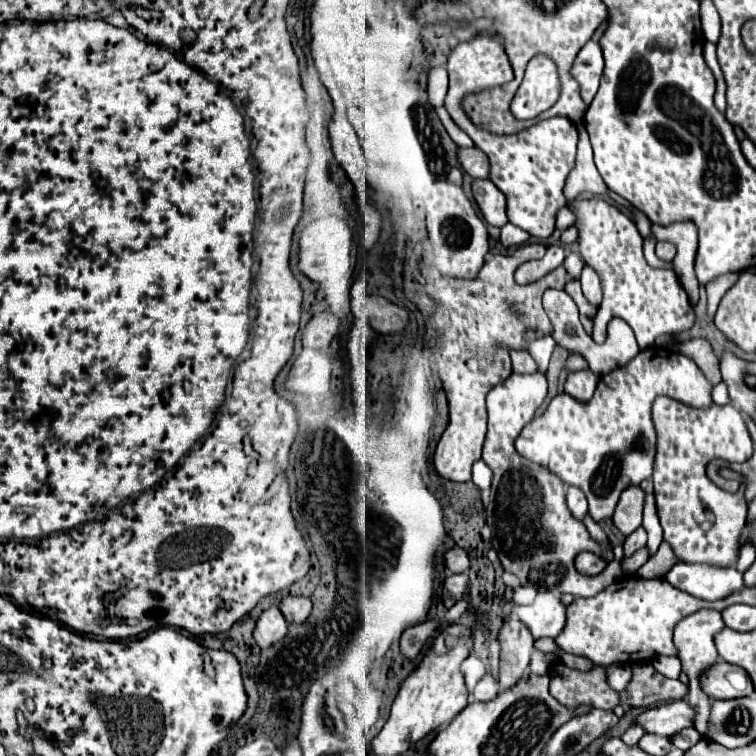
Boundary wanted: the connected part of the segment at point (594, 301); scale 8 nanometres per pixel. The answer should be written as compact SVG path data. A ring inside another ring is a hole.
M585 265L583 273L581 273L581 285L583 285L583 295L591 305L599 305L601 303L601 283L599 283L599 275Z

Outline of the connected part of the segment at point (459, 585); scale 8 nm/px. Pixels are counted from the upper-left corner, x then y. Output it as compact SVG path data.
M461 573L461 575L451 575L445 579L445 587L443 587L443 601L445 607L453 607L459 599L463 599L463 595L469 591L469 575Z

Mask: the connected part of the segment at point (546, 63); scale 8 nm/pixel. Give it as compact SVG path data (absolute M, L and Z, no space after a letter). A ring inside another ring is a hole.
M535 55L525 71L523 83L511 103L517 119L535 119L539 113L551 109L561 95L561 81L557 65L547 55Z

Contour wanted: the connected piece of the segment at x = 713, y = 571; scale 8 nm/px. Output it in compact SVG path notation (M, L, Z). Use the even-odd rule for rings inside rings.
M677 563L669 573L667 579L699 597L699 599L707 599L707 601L717 601L723 597L729 597L741 589L745 589L745 581L743 581L743 573L737 571L735 567L729 569L719 569L719 567L709 567L709 565L685 565L685 563Z

